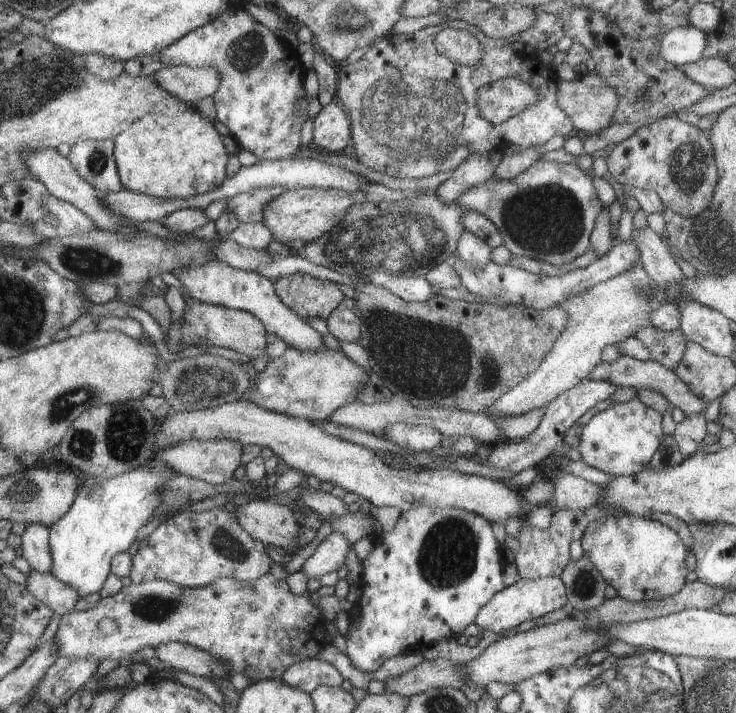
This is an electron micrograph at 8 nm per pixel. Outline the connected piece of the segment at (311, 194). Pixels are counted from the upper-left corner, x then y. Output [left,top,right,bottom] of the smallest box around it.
[260,187,353,246]

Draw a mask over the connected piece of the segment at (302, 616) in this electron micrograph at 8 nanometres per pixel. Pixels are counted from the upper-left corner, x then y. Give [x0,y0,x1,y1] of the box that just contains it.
[53,574,331,682]

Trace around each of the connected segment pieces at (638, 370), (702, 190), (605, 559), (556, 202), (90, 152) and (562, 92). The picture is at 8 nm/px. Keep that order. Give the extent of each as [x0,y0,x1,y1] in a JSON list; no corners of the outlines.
[[585,355,710,416],[604,118,718,221],[580,515,687,602],[455,160,602,266],[66,139,123,196],[555,72,619,135]]

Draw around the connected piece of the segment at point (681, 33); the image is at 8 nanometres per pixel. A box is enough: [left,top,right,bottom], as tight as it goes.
[659,27,705,67]

